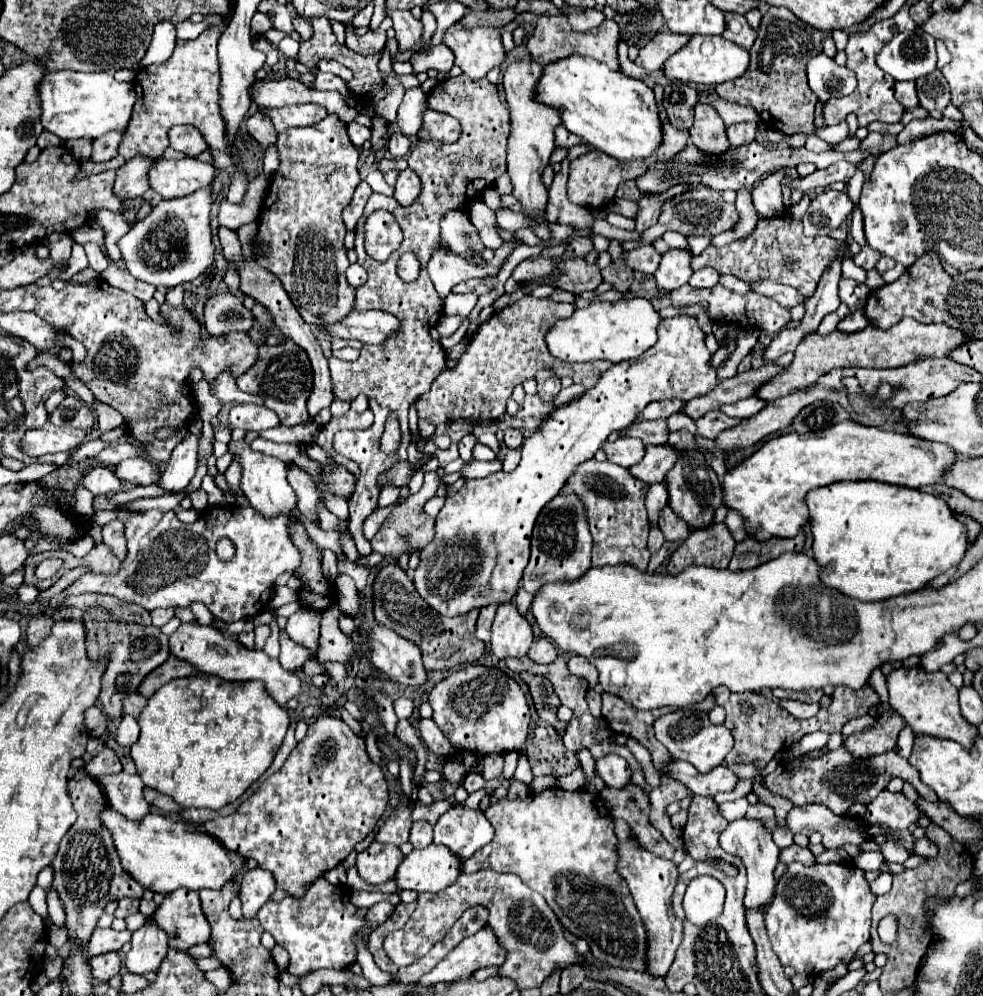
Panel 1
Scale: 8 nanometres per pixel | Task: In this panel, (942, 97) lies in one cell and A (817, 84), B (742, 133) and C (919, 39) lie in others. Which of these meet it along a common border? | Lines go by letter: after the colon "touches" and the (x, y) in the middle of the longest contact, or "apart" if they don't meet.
A: apart
B: apart
C: touches (925, 74)

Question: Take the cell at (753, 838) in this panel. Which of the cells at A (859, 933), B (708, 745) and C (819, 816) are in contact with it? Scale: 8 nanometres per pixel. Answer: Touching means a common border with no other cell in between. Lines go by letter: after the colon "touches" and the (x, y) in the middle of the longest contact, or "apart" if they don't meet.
A: touches (773, 894)
B: apart
C: apart

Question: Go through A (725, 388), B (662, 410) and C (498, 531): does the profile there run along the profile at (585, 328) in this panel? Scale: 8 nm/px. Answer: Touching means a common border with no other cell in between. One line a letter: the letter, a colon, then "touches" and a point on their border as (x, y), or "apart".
A: apart
B: apart
C: touches (642, 353)

